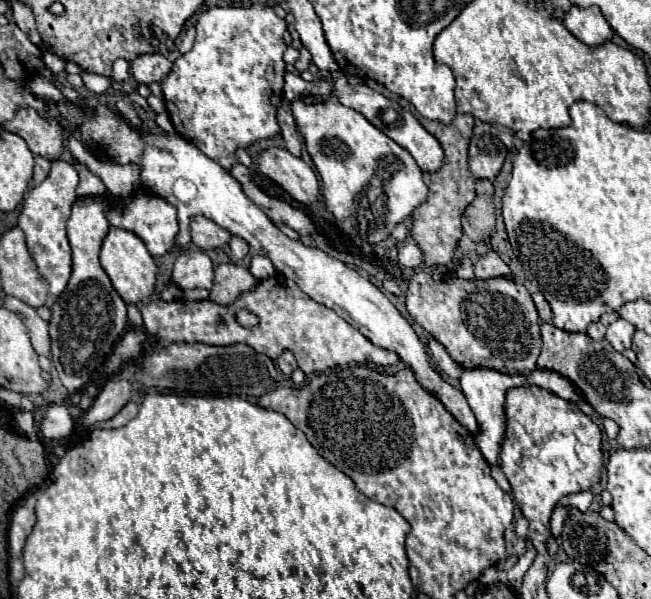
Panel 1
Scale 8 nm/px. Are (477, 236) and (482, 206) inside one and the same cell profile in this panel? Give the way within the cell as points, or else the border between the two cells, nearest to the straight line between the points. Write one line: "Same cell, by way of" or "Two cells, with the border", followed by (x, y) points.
Same cell, by way of (481, 221)

